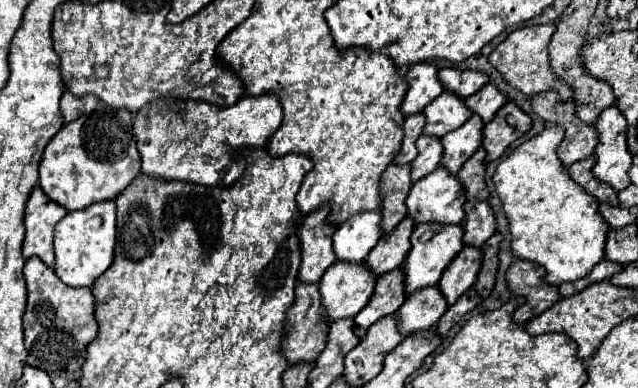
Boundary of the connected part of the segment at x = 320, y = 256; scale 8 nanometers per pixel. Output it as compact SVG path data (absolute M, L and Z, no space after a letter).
M317 209L299 223L299 241L301 241L301 267L297 281L299 283L317 283L319 277L335 263L335 253L331 253L331 225L323 225L327 209Z

